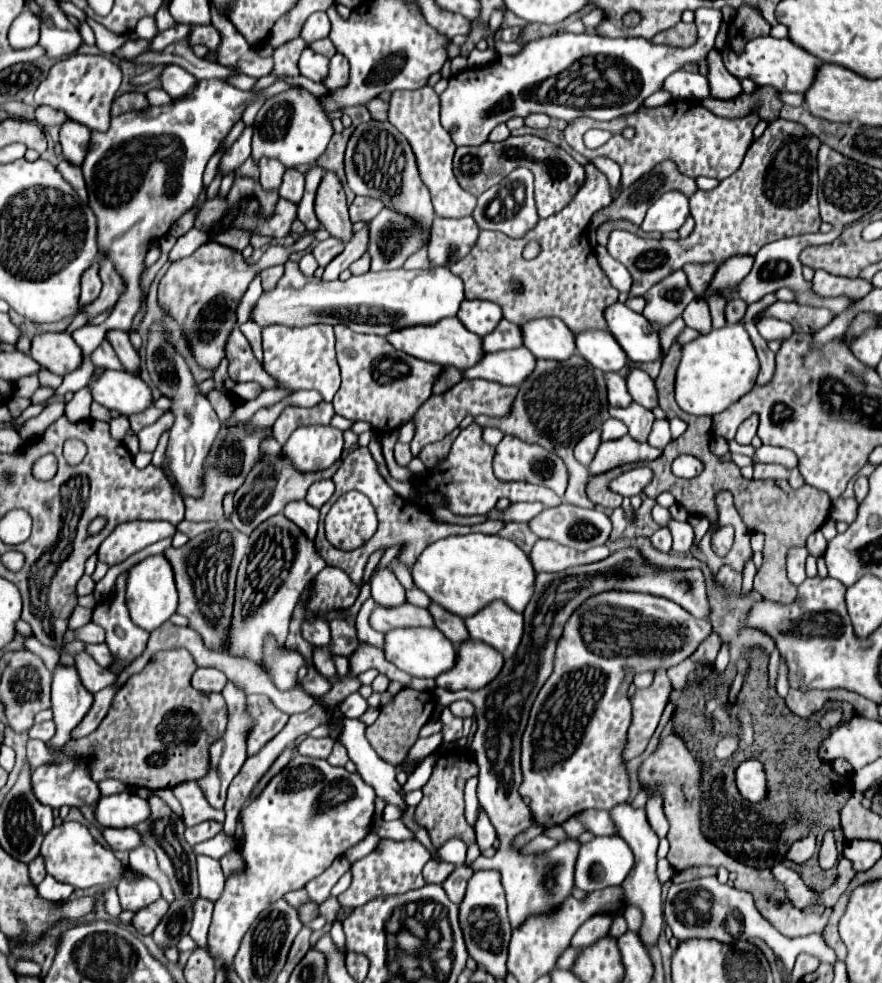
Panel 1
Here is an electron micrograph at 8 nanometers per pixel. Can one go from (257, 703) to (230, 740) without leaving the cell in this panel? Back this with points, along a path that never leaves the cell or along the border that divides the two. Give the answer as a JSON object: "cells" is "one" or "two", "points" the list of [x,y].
{"cells":"two","points":[[247,695],[247,713],[252,716],[255,722],[254,729],[250,732],[246,742],[249,757]]}

